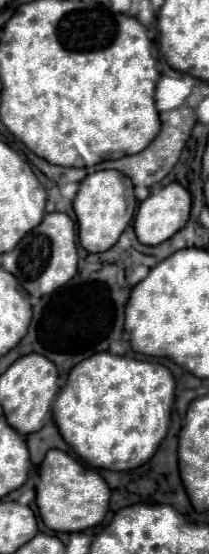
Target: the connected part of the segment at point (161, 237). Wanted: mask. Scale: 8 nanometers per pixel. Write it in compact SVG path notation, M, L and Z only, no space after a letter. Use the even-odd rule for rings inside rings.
M171 182L139 204L135 234L141 244L161 244L187 224L190 212L190 192L181 184Z

